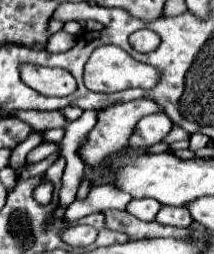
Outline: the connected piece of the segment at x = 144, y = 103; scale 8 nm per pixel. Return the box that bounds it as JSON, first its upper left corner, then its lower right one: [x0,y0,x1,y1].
[77,98,163,166]

